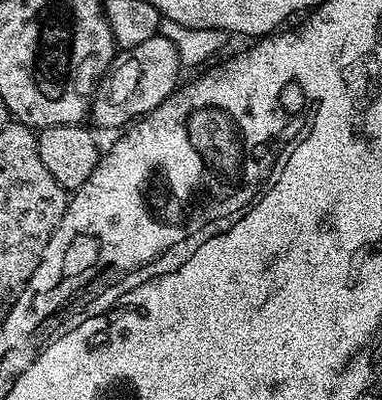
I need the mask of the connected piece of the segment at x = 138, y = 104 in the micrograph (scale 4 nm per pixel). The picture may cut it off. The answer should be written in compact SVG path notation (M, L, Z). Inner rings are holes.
M160 33L151 37L151 41L143 41L143 45L118 50L104 79L97 84L91 104L91 119L101 127L116 129L132 124L142 115L155 110L170 93L177 90L181 73L183 66L175 45Z

